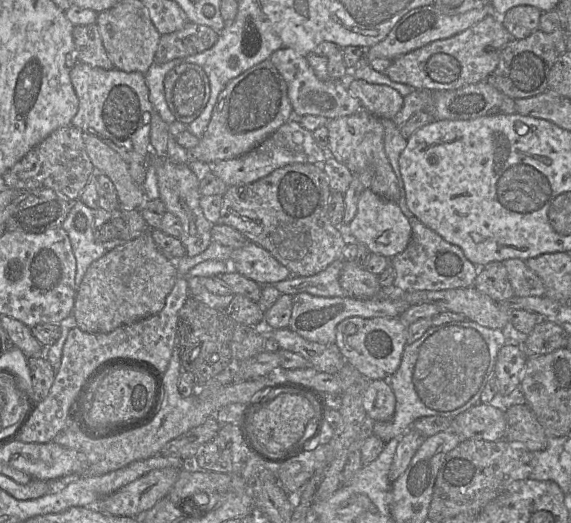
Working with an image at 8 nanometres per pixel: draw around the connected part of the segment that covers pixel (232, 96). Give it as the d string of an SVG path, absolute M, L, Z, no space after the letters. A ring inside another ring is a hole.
M268 59L245 71L225 86L218 96L209 124L199 143L186 150L192 159L208 164L236 158L251 151L293 117L287 84Z

